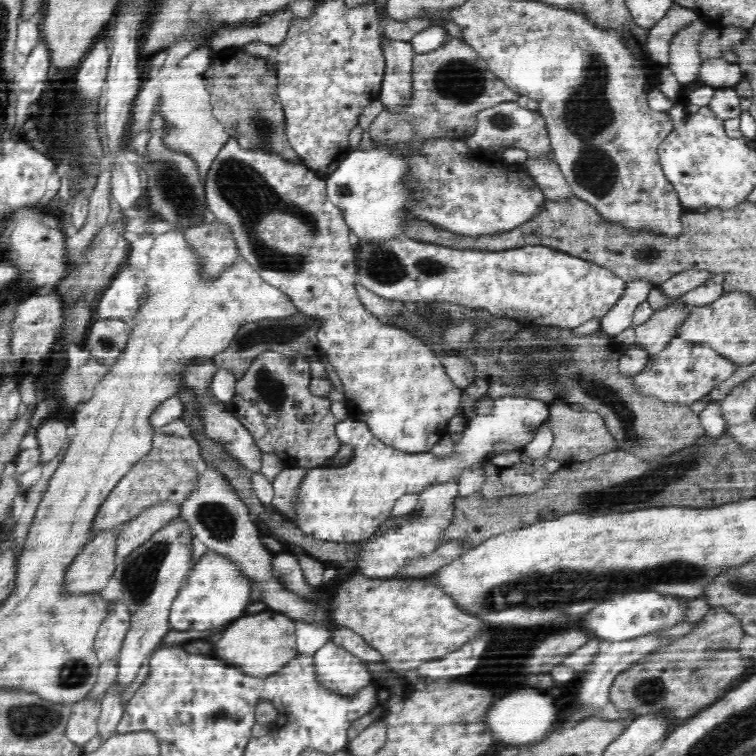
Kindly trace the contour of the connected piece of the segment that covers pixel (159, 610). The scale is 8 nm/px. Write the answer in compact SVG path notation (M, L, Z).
M179 515L166 526L162 526L156 534L152 534L152 538L146 540L142 546L138 546L132 554L116 563L113 576L122 584L122 600L130 611L130 627L121 646L117 664L116 681L123 690L130 688L146 658L171 630L168 616L174 599L189 576L193 537L194 534L186 519Z

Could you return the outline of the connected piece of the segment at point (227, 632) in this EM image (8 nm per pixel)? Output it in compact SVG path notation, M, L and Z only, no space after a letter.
M266 609L254 615L244 615L222 630L211 655L223 663L239 667L246 674L264 678L278 672L298 655L296 625L286 614Z

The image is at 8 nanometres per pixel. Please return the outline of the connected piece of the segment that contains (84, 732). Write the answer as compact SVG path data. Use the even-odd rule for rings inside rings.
M85 698L72 703L65 733L77 746L88 744L97 734L101 713L100 698Z

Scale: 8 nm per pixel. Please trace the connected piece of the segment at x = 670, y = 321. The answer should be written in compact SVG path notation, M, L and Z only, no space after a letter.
M675 304L660 309L652 314L652 318L642 325L634 326L636 345L644 348L650 355L658 355L666 345L680 334L688 313L686 304Z

